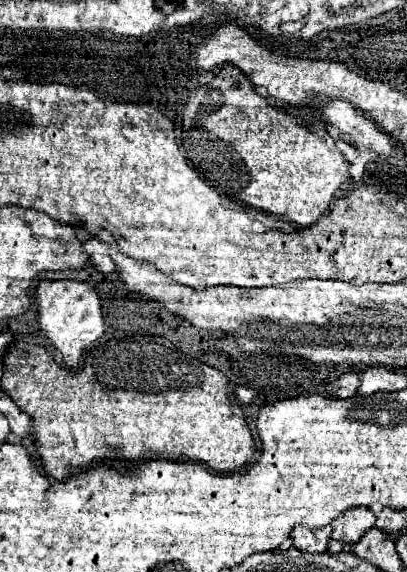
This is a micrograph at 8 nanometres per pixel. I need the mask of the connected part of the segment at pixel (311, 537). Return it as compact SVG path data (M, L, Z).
M297 525L293 529L293 547L301 549L301 551L309 551L309 553L323 553L327 551L327 543L329 543L329 535L331 535L331 527L319 527L319 529L309 529L307 525Z

